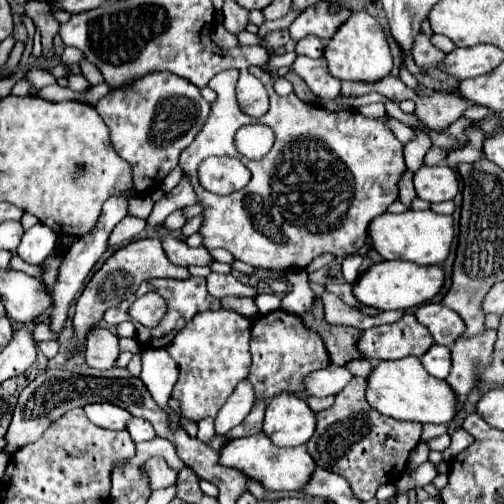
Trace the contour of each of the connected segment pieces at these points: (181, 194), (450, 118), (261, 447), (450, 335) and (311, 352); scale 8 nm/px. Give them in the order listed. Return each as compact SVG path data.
M183 178L169 194L165 194L161 200L155 202L153 212L151 212L149 218L147 218L147 224L155 228L155 226L163 224L163 220L165 220L171 212L181 210L181 208L185 208L185 206L191 206L191 204L195 204L195 202L197 202L195 192L193 192L189 180Z
M435 92L427 98L421 98L421 96L415 96L415 116L417 120L443 134L445 128L449 128L449 124L453 124L461 112L469 106L473 106L473 102L469 102L467 98L461 98L457 94L441 94L441 92Z
M261 432L255 436L248 436L228 441L219 455L219 464L235 468L255 478L263 484L263 488L273 492L289 492L289 490L303 490L311 472L315 470L313 458L307 454L307 446L297 448L277 448L271 440Z
M427 302L417 308L415 316L423 326L429 328L433 340L443 346L451 346L457 340L457 336L465 330L461 316L443 304Z
M275 310L269 314L263 314L257 318L251 326L251 356L253 364L249 370L247 380L251 382L255 390L255 402L271 400L277 394L291 392L291 394L303 394L303 376L309 372L315 372L319 368L325 368L329 364L329 354L323 346L323 340L319 334L305 328L303 320L295 314Z

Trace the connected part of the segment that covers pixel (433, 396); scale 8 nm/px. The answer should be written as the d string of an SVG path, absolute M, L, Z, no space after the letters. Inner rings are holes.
M407 356L401 360L377 362L367 378L367 402L371 408L397 420L413 420L421 424L449 424L455 416L455 394L445 380L433 378L423 368L421 360Z

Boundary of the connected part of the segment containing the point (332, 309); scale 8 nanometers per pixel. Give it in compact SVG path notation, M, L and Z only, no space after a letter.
M323 292L323 308L325 308L325 320L327 324L335 324L335 326L351 326L351 328L359 328L359 330L367 330L371 326L377 324L385 324L385 322L397 322L401 316L405 316L403 310L397 312L381 312L381 316L365 316L359 310L347 306L341 298L337 298L335 294Z

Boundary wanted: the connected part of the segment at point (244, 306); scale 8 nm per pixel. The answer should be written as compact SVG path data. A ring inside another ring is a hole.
M235 296L223 298L221 306L227 310L233 310L233 312L239 312L241 316L251 316L257 312L257 304L253 298L235 298Z

